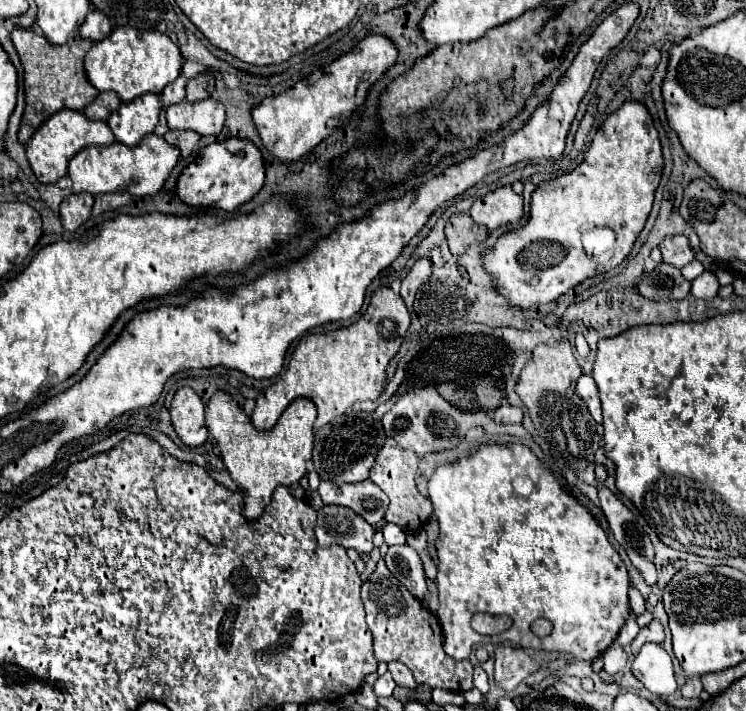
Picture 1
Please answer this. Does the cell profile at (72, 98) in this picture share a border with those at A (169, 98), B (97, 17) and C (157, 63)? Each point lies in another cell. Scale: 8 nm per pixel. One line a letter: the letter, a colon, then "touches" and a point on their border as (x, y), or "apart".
A: apart
B: touches (85, 38)
C: touches (85, 72)

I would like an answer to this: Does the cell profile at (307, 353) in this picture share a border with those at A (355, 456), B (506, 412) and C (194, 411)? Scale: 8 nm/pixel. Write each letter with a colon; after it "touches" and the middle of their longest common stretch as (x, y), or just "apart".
A: touches (333, 419)
B: apart
C: apart

